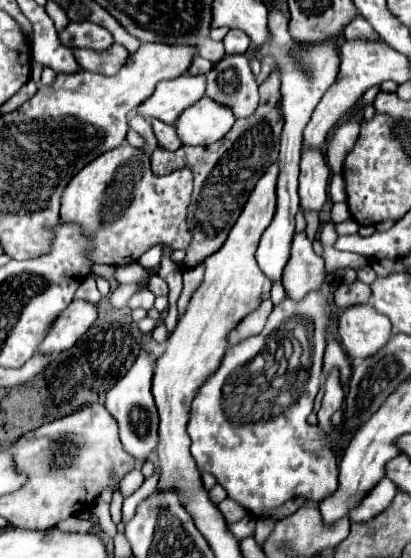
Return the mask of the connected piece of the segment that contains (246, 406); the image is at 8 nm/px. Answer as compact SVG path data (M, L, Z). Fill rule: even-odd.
M327 220L321 224L319 240L323 244L323 260L327 268L327 280L321 290L307 294L301 302L293 302L285 298L279 306L273 308L267 326L261 334L251 336L237 346L231 346L221 362L221 368L201 386L193 400L191 420L187 432L191 436L191 456L197 462L201 472L209 472L217 478L217 482L225 488L227 496L239 502L249 514L261 514L265 510L273 510L281 506L285 500L295 497L307 498L311 502L319 502L327 494L333 494L339 486L339 472L333 452L325 448L325 440L317 426L307 424L307 416L313 410L313 400L321 386L321 370L323 370L323 352L325 352L325 336L331 324L329 320L329 304L325 292L333 284L333 270L337 268L353 268L361 270L371 262L361 258L359 254L339 252L333 248L337 240L335 222Z

